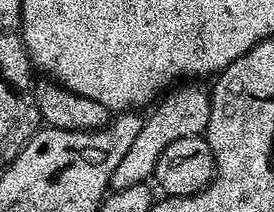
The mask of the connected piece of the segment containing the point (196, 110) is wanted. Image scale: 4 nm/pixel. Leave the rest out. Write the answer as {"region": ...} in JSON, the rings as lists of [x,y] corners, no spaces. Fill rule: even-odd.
{"region":[[[178,84],[167,89],[157,105],[149,111],[151,114],[145,115],[140,133],[136,140],[132,140],[132,148],[128,148],[128,153],[121,158],[116,172],[112,172],[111,191],[132,188],[132,184],[145,183],[154,173],[160,152],[168,144],[172,144],[172,140],[180,140],[184,136],[205,135],[210,115],[210,90],[194,85],[198,84]]]}

